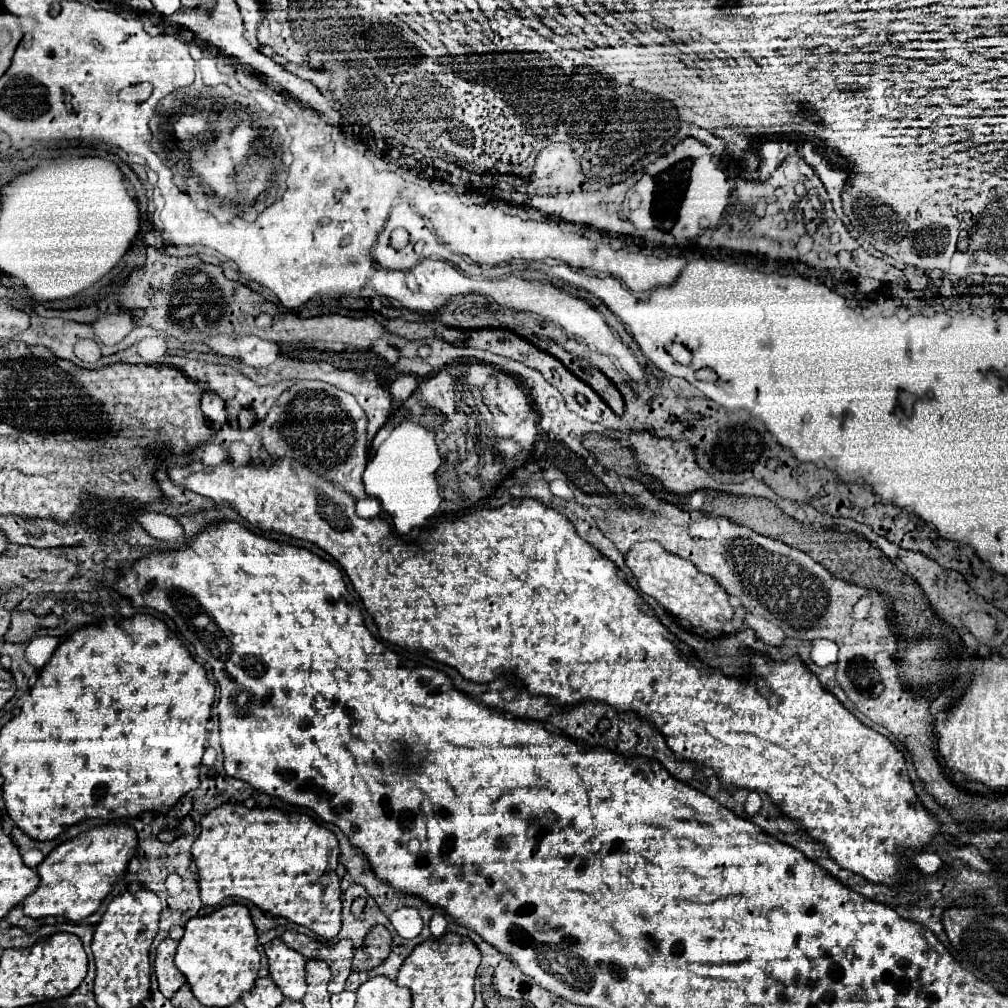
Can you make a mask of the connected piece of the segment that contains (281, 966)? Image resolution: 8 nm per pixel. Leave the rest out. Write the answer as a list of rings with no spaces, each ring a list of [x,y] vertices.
[[[272,939],[270,943],[266,943],[266,957],[270,967],[270,977],[284,993],[284,997],[300,1001],[306,993],[306,979],[304,979],[306,957],[286,947],[282,939]]]

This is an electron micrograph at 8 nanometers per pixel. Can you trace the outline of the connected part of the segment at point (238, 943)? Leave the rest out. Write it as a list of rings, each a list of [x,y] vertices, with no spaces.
[[[230,903],[210,915],[192,917],[186,923],[174,963],[186,975],[192,993],[200,1003],[208,1007],[228,1007],[254,987],[260,969],[256,945],[258,933],[248,907],[242,903]]]

